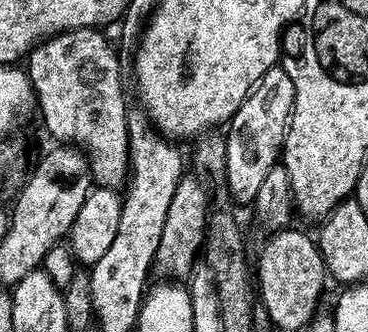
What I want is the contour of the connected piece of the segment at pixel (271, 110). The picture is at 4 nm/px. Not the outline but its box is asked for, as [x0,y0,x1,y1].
[225,64,294,207]

